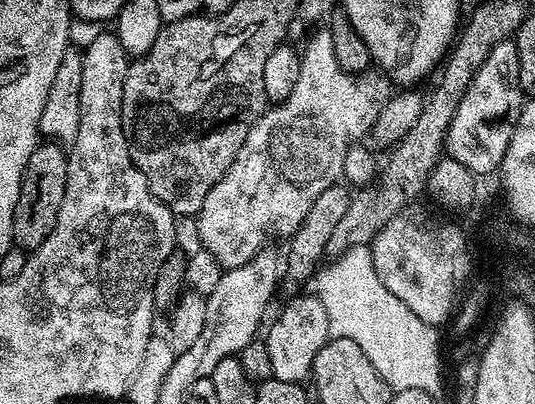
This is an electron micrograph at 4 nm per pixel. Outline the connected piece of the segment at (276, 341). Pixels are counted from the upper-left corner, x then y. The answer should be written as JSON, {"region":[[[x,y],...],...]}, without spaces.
{"region":[[[317,295],[298,296],[282,308],[282,313],[274,320],[270,333],[264,336],[268,346],[268,355],[272,362],[272,377],[280,382],[303,381],[313,373],[314,359],[319,350],[331,339],[328,316]]]}

